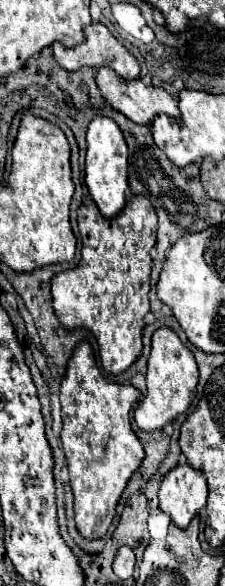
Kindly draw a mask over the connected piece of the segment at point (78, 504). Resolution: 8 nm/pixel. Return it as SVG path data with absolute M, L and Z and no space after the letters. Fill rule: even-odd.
M86 341L76 345L60 389L64 423L60 439L70 471L76 527L86 539L98 539L106 533L126 481L144 459L140 439L130 427L130 409L138 399L140 391L136 387L112 383L100 373L92 347Z

